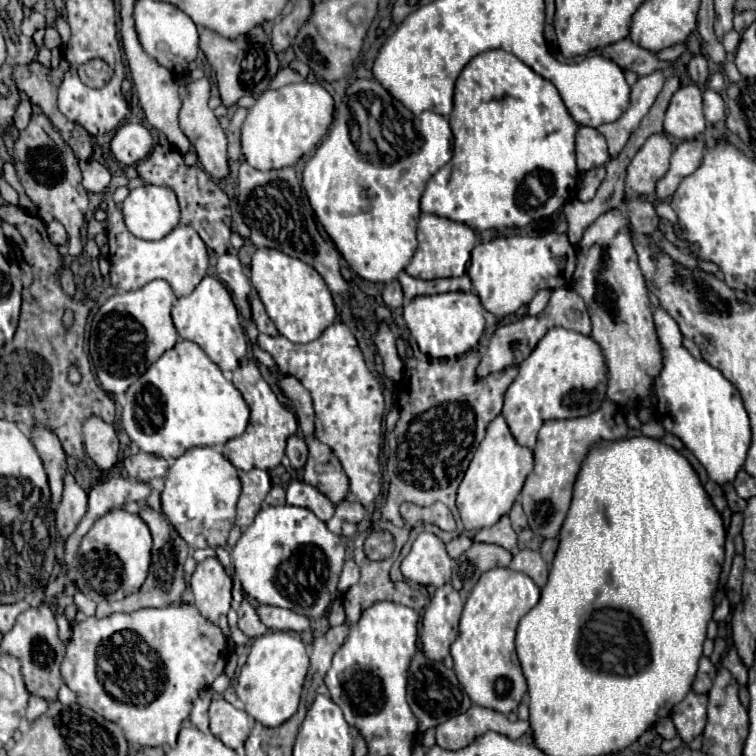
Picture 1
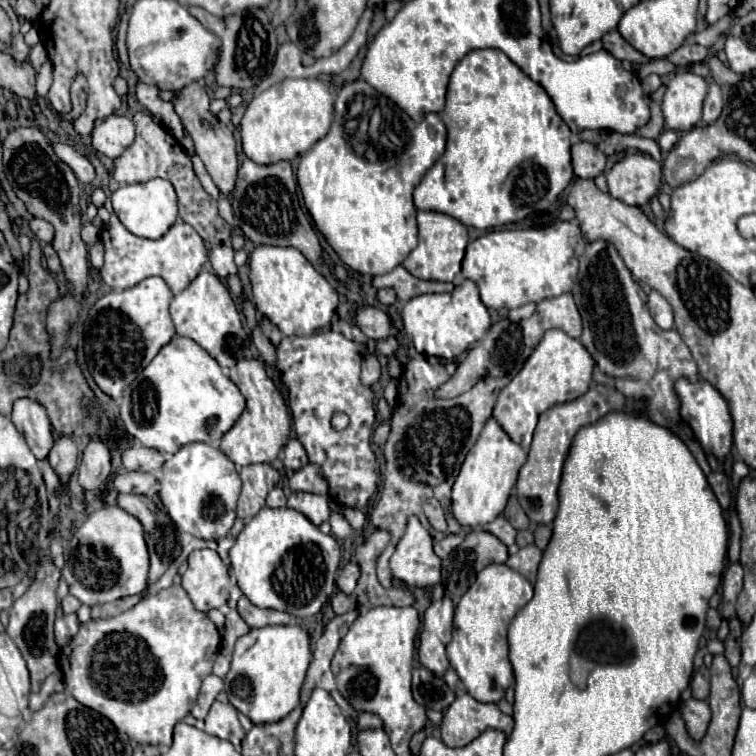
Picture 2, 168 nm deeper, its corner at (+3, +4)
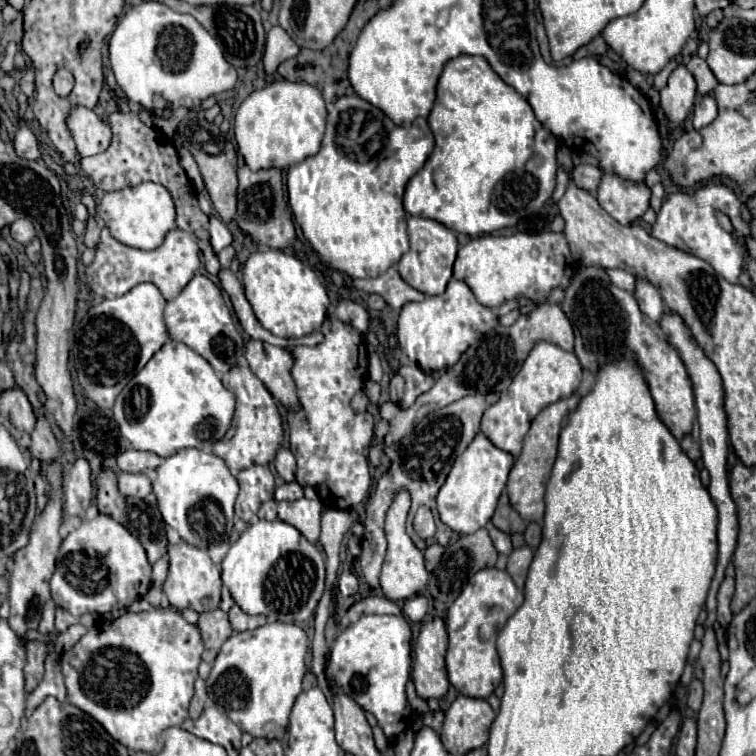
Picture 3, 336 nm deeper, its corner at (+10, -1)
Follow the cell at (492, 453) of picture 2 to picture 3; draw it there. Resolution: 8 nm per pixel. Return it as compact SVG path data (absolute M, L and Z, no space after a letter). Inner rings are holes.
M482 431L474 437L468 449L454 461L446 483L440 487L436 497L438 513L442 523L446 523L456 533L474 533L488 525L494 515L500 493L506 487L508 473L514 465L514 457L498 449Z

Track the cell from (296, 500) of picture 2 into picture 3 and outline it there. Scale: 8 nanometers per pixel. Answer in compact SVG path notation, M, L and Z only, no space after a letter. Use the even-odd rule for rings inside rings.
M296 499L278 503L278 519L294 525L310 543L316 543L320 537L320 515L322 503L318 499Z

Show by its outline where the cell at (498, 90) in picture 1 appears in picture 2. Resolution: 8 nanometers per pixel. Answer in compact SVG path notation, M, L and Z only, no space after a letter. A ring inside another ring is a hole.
M473 50L463 60L459 60L455 70L451 72L441 120L447 126L447 148L413 192L417 210L443 212L447 216L453 216L461 224L479 230L495 228L509 222L519 222L533 212L547 210L573 178L569 154L571 130L557 116L547 92L539 84L531 82L499 50ZM509 174L519 174L519 182L513 182Z

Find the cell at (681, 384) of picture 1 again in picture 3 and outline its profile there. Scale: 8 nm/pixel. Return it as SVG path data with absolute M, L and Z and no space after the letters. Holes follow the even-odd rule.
M638 279L636 281L636 293L634 293L638 305L640 305L640 311L650 317L654 323L660 323L662 315L664 315L664 305L662 305L662 299L660 299L660 293L644 279Z

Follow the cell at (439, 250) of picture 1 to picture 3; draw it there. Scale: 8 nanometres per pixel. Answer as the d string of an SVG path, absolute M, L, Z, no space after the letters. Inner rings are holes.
M417 216L407 219L410 251L398 261L398 273L410 287L422 291L424 295L442 295L452 277L452 265L458 252L456 233L432 219Z

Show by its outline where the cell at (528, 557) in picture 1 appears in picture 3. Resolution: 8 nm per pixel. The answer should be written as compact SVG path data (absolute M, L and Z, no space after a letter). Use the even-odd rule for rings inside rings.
M530 547L514 549L510 553L510 557L508 557L506 571L510 573L510 577L514 579L514 583L516 583L518 589L524 589L524 581L526 581L526 573L528 573L528 567L530 567L532 557L534 557L534 551Z

